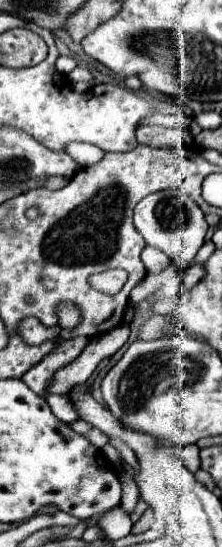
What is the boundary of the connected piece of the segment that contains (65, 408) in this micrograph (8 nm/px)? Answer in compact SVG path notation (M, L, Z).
M51 395L51 411L65 423L73 423L79 419L79 411L71 403L69 395Z

